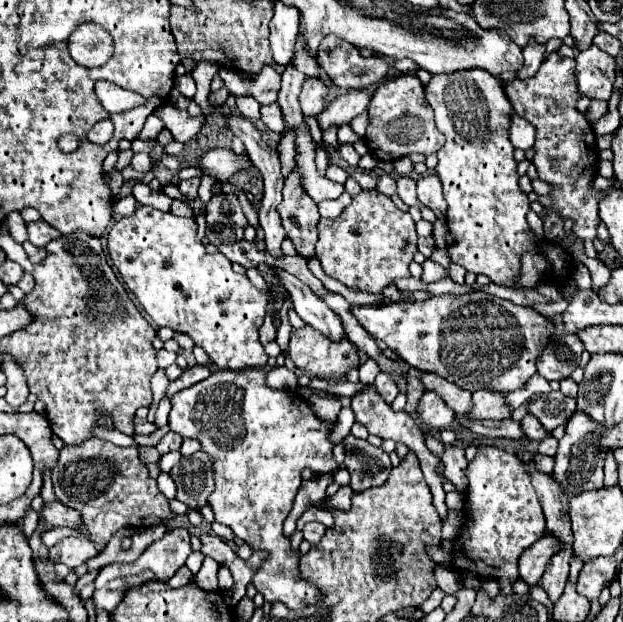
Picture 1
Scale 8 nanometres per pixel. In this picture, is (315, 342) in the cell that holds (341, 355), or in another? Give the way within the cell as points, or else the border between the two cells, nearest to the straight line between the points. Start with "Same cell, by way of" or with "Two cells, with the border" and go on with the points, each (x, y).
Same cell, by way of (321, 355)

